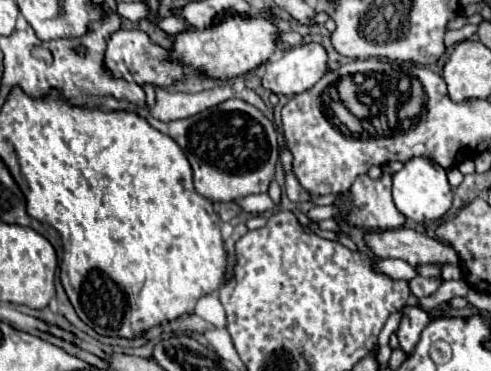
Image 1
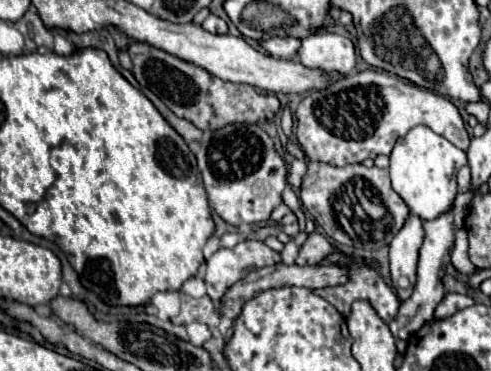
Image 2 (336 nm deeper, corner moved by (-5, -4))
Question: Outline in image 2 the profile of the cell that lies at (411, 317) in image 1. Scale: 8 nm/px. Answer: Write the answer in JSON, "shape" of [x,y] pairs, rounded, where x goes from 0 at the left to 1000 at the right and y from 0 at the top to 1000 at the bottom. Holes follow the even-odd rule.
{"shape":[[[833,580],[821,617],[800,639],[792,666],[792,720],[800,774],[817,811],[833,806],[849,757],[849,698],[862,655],[862,612],[849,580]]]}

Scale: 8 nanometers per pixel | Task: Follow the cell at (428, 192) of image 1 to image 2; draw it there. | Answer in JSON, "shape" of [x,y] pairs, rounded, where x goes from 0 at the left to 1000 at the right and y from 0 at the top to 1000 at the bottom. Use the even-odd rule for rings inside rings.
{"shape":[[[853,337],[837,348],[821,375],[813,375],[796,412],[796,499],[829,547],[841,580],[857,590],[886,590],[919,558],[931,526],[931,461],[947,439],[951,418],[939,402],[866,337]]]}

